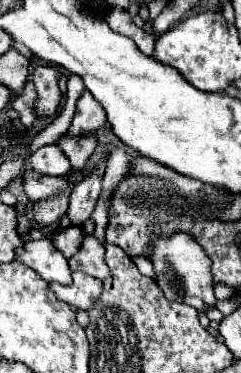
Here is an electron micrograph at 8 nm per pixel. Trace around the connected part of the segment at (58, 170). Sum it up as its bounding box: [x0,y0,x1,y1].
[29,144,71,176]

